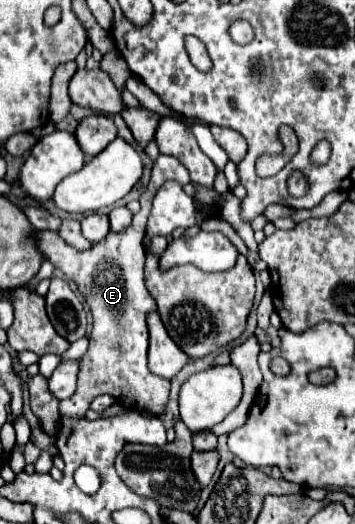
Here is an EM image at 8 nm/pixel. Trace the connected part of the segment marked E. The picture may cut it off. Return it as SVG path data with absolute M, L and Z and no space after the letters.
M160 154L154 162L150 182L140 196L142 210L134 214L132 224L122 232L110 232L102 242L94 244L90 250L78 252L68 246L58 234L52 232L36 232L38 250L44 260L50 260L56 268L60 268L66 278L74 280L80 288L80 294L86 298L92 312L92 332L88 352L80 358L78 386L74 396L60 402L60 414L70 418L86 416L88 402L98 394L110 394L118 400L120 406L148 414L162 414L170 394L170 380L154 376L148 370L148 324L146 318L152 310L156 310L156 302L150 298L144 286L144 230L146 220L152 208L152 198L156 190L166 182L176 180L180 184L188 184L190 176L184 164L180 164L172 156Z

